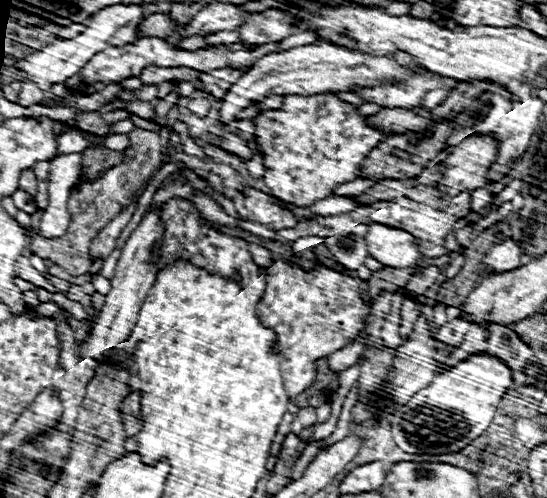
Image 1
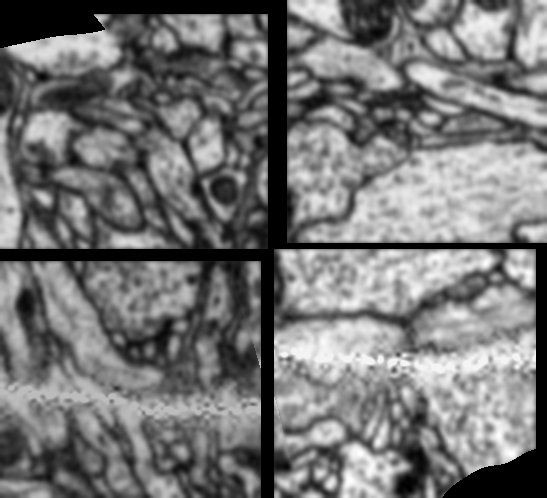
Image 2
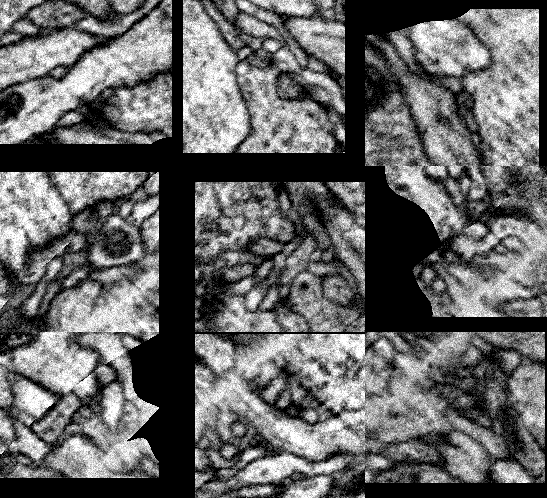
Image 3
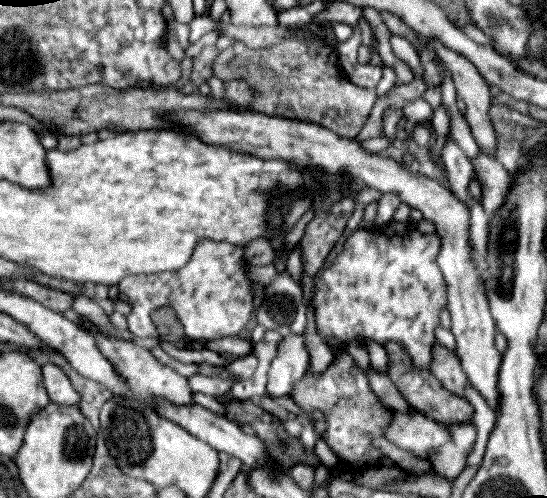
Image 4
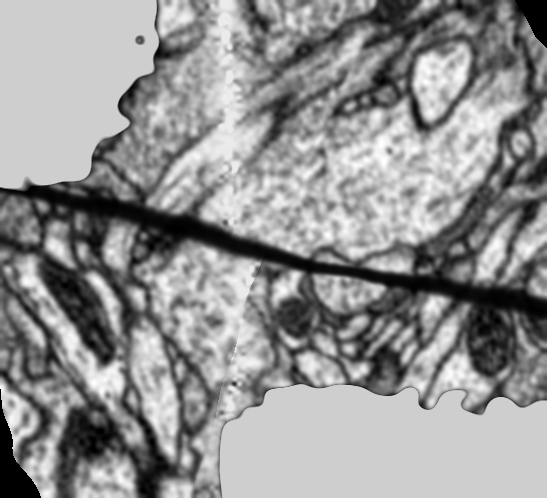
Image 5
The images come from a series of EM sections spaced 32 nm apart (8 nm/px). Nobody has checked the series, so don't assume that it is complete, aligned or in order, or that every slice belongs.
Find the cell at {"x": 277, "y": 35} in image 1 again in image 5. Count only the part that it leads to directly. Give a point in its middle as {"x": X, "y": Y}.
{"x": 58, "y": 244}

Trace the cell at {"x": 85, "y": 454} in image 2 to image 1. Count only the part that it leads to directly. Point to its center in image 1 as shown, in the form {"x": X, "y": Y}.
{"x": 180, "y": 13}

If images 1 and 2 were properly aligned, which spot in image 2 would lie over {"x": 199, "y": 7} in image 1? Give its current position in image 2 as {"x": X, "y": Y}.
{"x": 84, "y": 447}

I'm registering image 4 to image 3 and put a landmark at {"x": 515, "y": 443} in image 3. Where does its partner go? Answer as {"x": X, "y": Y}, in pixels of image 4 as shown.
{"x": 417, "y": 478}

